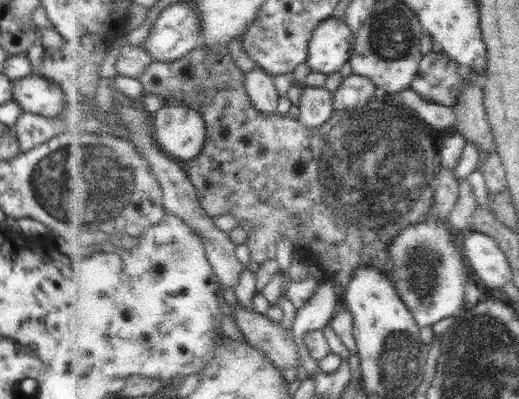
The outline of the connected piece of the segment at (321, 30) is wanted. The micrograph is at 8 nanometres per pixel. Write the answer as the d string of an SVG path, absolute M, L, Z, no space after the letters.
M332 17L317 28L310 44L309 63L316 72L340 72L353 58L358 34L344 18Z

